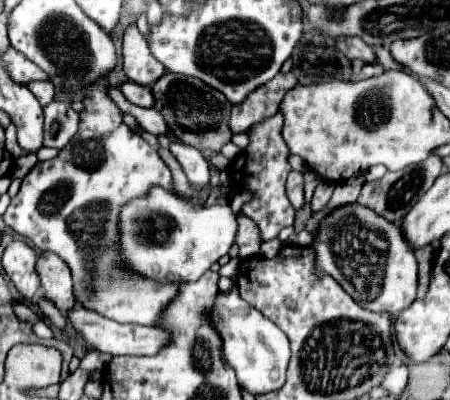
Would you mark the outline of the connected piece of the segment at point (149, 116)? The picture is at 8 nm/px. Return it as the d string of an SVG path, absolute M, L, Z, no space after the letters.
M110 88L108 94L110 94L112 102L114 102L124 114L132 114L132 116L138 120L138 124L140 124L146 132L150 132L150 134L154 134L154 136L158 136L158 134L168 134L168 136L170 136L168 126L164 124L164 118L160 118L160 114L158 114L156 110L128 104L128 100L124 100L120 88Z

